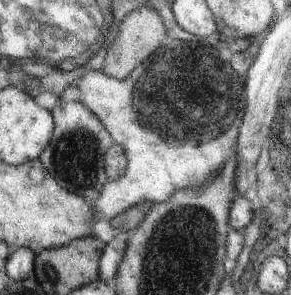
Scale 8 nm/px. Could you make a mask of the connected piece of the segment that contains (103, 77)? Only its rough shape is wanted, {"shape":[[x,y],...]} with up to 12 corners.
{"shape":[[162,42],[75,100],[126,158],[95,221],[203,188],[233,158],[243,80]]}

